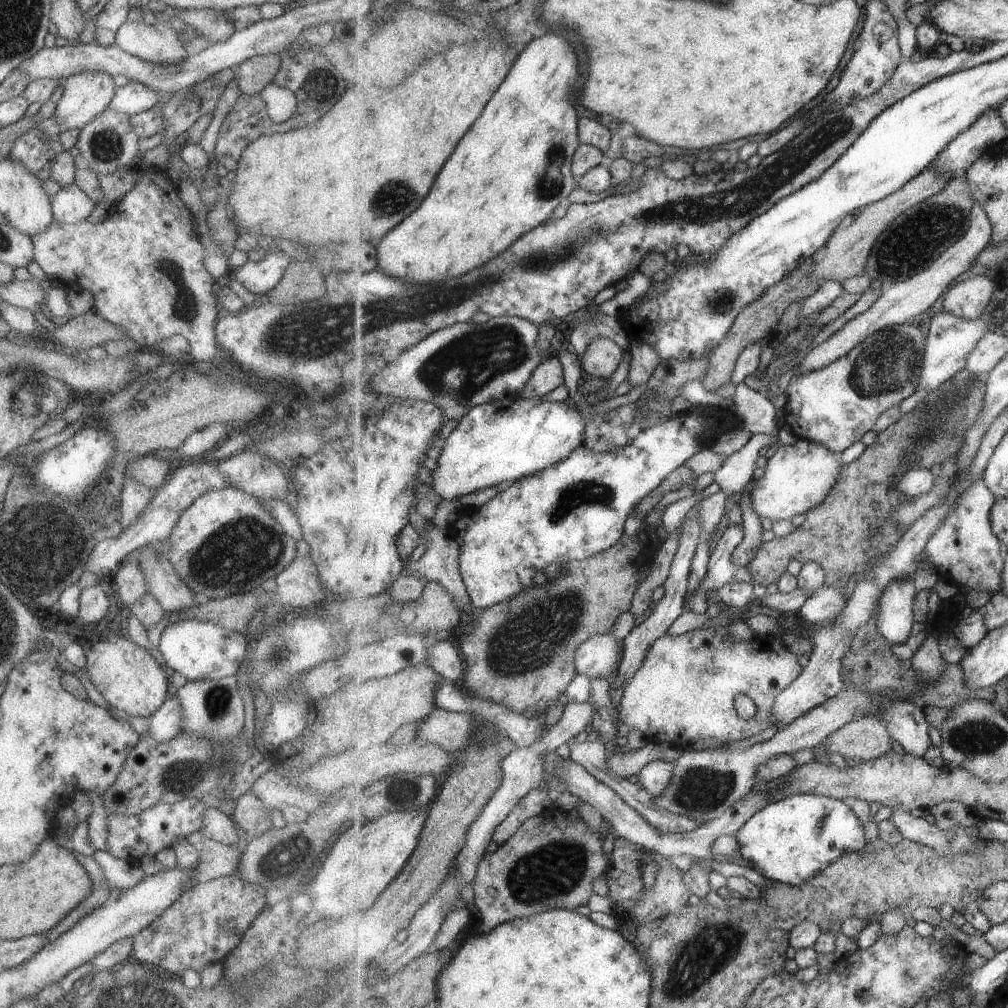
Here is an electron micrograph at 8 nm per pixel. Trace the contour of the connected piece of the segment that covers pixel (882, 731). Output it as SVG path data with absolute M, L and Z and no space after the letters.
M870 715L869 717L859 717L832 732L823 740L822 745L827 748L827 754L839 754L843 759L864 761L879 758L885 752L889 752L893 746L892 739L892 734L887 725L874 715Z

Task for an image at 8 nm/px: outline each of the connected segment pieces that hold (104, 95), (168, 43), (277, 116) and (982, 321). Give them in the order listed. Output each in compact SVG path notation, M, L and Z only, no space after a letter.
M88 70L79 74L68 76L64 79L63 93L57 101L54 109L54 120L60 131L80 130L85 124L94 119L111 102L116 86L113 77L107 73Z
M142 20L125 22L118 28L114 42L123 52L151 64L179 64L187 58L185 44L169 23L144 24Z
M272 82L266 84L259 92L259 101L264 102L266 114L272 123L282 123L290 119L297 110L296 98L290 90L278 87Z
M945 310L938 312L930 322L927 337L927 350L923 356L923 370L917 384L917 390L927 388L929 391L939 389L939 386L959 374L961 370L967 369L969 354L977 348L979 340L983 340L989 332L994 329L994 317L986 313L977 320L956 317Z

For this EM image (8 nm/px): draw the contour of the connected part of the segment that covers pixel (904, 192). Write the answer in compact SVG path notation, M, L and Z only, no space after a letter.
M931 168L925 169L921 174L918 174L912 181L907 182L903 188L896 190L893 194L886 196L883 200L873 202L867 205L859 212L857 218L848 227L837 229L828 243L820 248L813 256L815 260L815 268L813 268L813 278L815 280L837 280L837 282L845 282L851 276L861 276L865 273L870 254L873 250L873 245L877 244L877 240L885 229L891 226L897 218L909 210L912 206L927 200L934 194L939 194L947 188L947 184L954 178L937 178L937 172Z

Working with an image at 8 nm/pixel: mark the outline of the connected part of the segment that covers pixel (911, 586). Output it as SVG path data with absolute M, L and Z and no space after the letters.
M905 576L903 580L893 580L885 588L881 598L879 630L893 644L905 644L911 638L911 628L915 624L915 578Z

